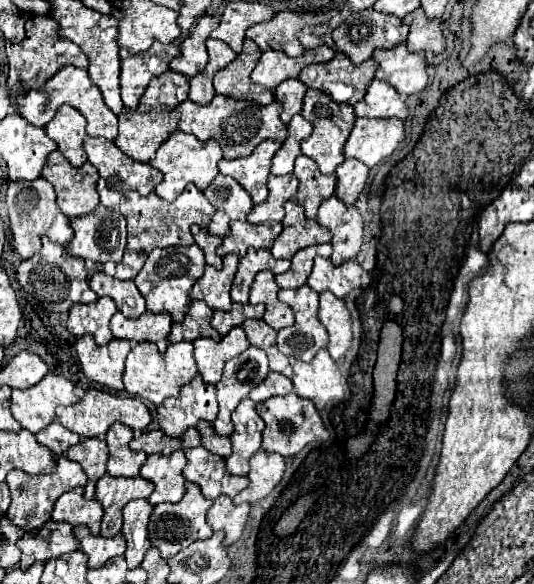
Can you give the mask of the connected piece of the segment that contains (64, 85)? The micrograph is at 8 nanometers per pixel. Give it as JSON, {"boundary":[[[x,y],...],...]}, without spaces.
{"boundary":[[[66,65],[40,91],[22,93],[22,97],[18,97],[18,101],[20,101],[18,115],[22,115],[32,125],[44,127],[54,117],[56,109],[62,103],[68,103],[68,105],[72,105],[74,109],[78,109],[86,117],[86,121],[88,121],[86,133],[88,135],[92,135],[92,137],[104,137],[104,139],[110,139],[110,141],[114,141],[116,135],[118,135],[118,117],[106,107],[100,89],[90,81],[90,77],[88,77],[88,73],[84,69]]]}

